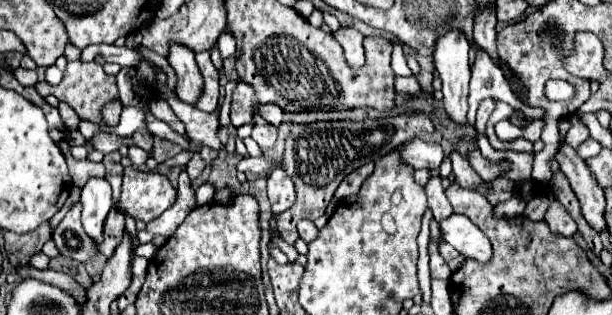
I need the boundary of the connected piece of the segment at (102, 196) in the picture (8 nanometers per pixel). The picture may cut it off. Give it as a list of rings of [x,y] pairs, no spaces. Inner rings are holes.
[[[89,178],[89,182],[81,190],[81,204],[83,204],[83,214],[81,222],[87,232],[87,236],[101,246],[103,244],[103,224],[113,208],[111,200],[111,186],[105,178]]]

